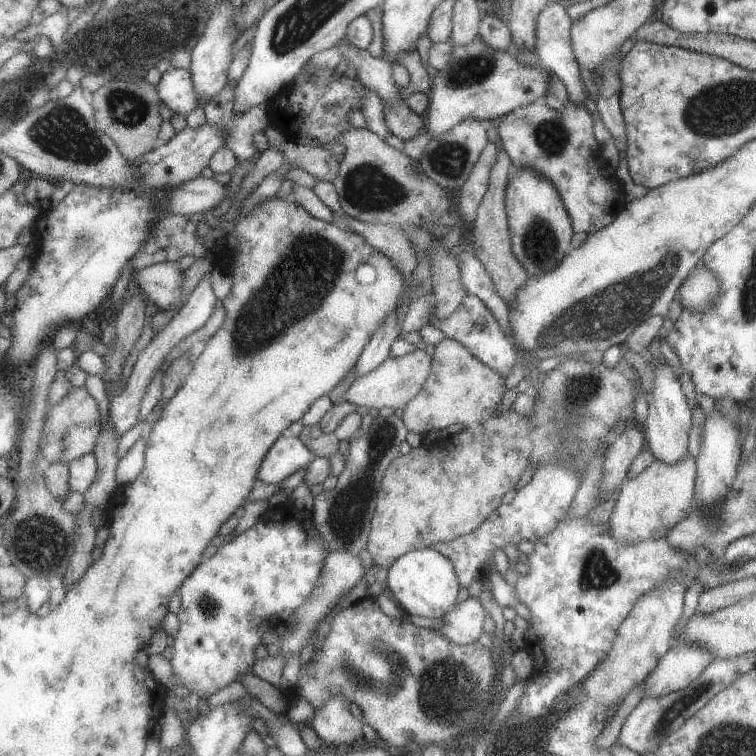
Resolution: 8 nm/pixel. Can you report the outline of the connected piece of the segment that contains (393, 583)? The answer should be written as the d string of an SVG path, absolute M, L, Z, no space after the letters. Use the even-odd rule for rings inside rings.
M418 548L396 558L388 566L386 580L383 582L393 594L397 608L403 614L437 618L444 615L456 603L458 582L452 562L431 548Z

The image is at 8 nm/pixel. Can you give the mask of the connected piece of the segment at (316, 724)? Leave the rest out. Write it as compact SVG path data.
M333 693L313 711L309 725L322 740L324 747L329 744L339 748L350 747L352 742L362 738L359 719L349 712L349 700L338 693Z

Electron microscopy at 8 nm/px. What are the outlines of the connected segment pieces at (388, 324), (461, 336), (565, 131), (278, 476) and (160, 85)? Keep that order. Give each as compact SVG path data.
M402 296L400 298L400 302L397 304L396 308L391 311L383 320L382 323L379 324L378 328L373 331L373 334L370 336L370 339L367 341L367 344L363 347L362 353L360 357L357 359L357 362L354 364L354 376L355 378L359 378L372 370L375 370L376 366L379 366L385 358L388 357L389 354L389 346L395 338L397 337L400 326L395 322L395 312L399 308L399 305L402 301Z
M465 295L459 306L442 319L433 322L433 326L443 333L444 339L453 339L462 344L479 362L493 370L500 377L505 377L519 357L505 331L499 326L493 315L487 310L484 302L473 295Z
M569 100L560 109L549 108L543 101L521 105L504 114L496 127L502 150L513 168L535 169L553 183L573 233L596 233L608 225L627 203L619 180L601 166L591 127L587 109Z
M282 434L261 459L256 479L265 484L280 484L313 459L314 456L307 449L307 443L302 444L297 437L286 437Z
M171 68L160 74L156 88L159 102L172 110L175 116L186 116L197 105L192 82L187 69Z

